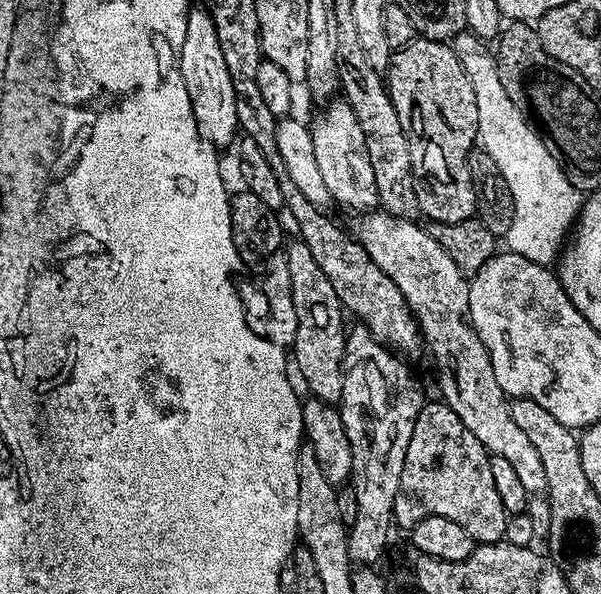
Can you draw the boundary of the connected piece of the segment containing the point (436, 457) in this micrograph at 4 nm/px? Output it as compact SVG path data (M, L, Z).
M426 402L415 418L415 430L411 434L411 442L407 446L407 458L403 462L403 478L399 478L399 494L395 494L393 519L405 530L412 530L425 516L442 516L451 518L451 522L459 522L467 534L477 544L499 544L505 540L505 527L509 516L503 502L499 502L499 494L495 491L495 481L491 478L490 453L463 426L459 414L451 410L444 402Z

